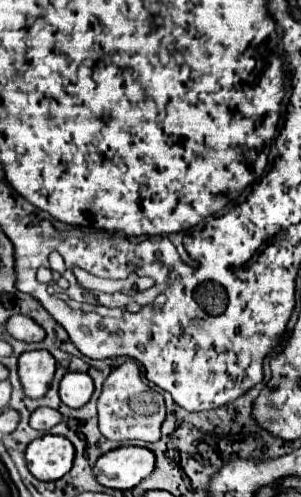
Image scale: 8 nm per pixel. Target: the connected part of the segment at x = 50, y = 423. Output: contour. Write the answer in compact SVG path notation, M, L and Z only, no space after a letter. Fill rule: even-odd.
M37 408L29 418L29 426L35 430L43 430L43 432L47 432L59 422L61 422L61 414L55 408Z

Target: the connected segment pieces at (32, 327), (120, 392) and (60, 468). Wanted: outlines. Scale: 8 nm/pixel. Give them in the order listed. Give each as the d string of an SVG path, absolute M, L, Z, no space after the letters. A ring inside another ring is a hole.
M13 314L7 320L5 328L15 340L21 340L21 342L41 342L45 338L45 330L29 316L23 316L23 314Z
M133 360L117 366L105 380L97 402L99 430L109 440L143 440L157 442L161 438L161 424L165 420L165 402L159 392L141 380L139 366Z
M45 434L35 438L25 450L27 470L37 480L59 480L73 466L73 444L63 436Z

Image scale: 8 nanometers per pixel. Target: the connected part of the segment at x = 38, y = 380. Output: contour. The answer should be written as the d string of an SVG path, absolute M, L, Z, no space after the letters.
M47 350L23 352L17 362L17 374L27 398L41 398L49 390L55 374L55 358Z

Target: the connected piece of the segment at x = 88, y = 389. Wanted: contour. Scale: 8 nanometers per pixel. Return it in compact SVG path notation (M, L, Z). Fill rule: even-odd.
M67 372L59 386L59 398L69 408L81 408L93 394L93 380L83 372Z

